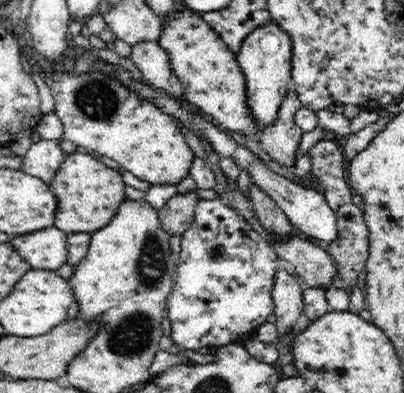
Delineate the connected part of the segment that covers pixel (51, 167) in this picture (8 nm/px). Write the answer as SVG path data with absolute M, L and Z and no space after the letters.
M41 138L21 157L21 171L50 185L65 156L57 141Z

